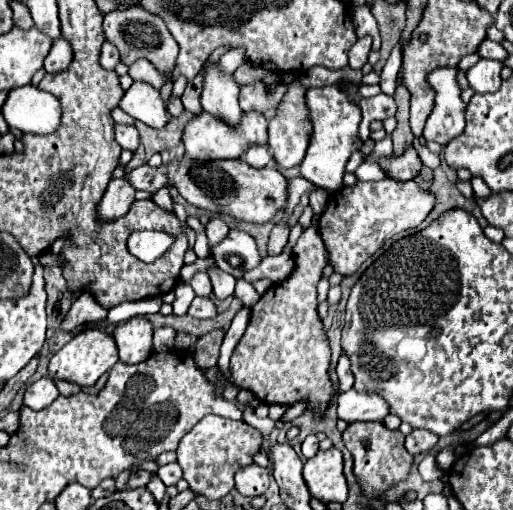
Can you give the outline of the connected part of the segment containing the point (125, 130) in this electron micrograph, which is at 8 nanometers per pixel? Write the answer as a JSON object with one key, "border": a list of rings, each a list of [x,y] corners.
{"border":[[[116,124],[116,126],[114,126],[114,136],[116,136],[116,142],[118,142],[124,150],[134,152],[134,150],[138,148],[138,130],[136,130],[136,126]]]}

